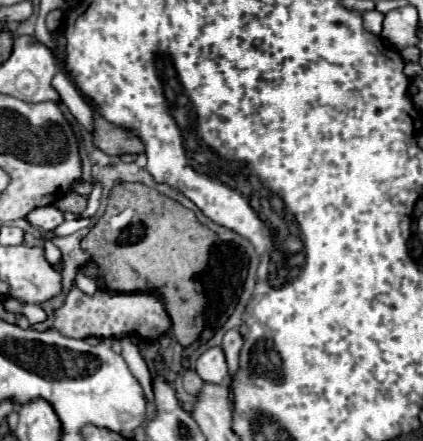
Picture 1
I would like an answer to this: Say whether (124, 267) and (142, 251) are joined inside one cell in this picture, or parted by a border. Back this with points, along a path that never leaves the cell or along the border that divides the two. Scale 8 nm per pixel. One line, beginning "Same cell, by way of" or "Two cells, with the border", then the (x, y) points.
Same cell, by way of (121, 264)

